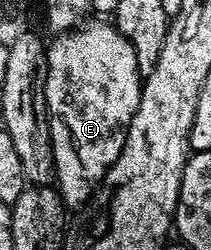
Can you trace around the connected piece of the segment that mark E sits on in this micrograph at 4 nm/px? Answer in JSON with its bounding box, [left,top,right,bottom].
[46,21,143,207]

